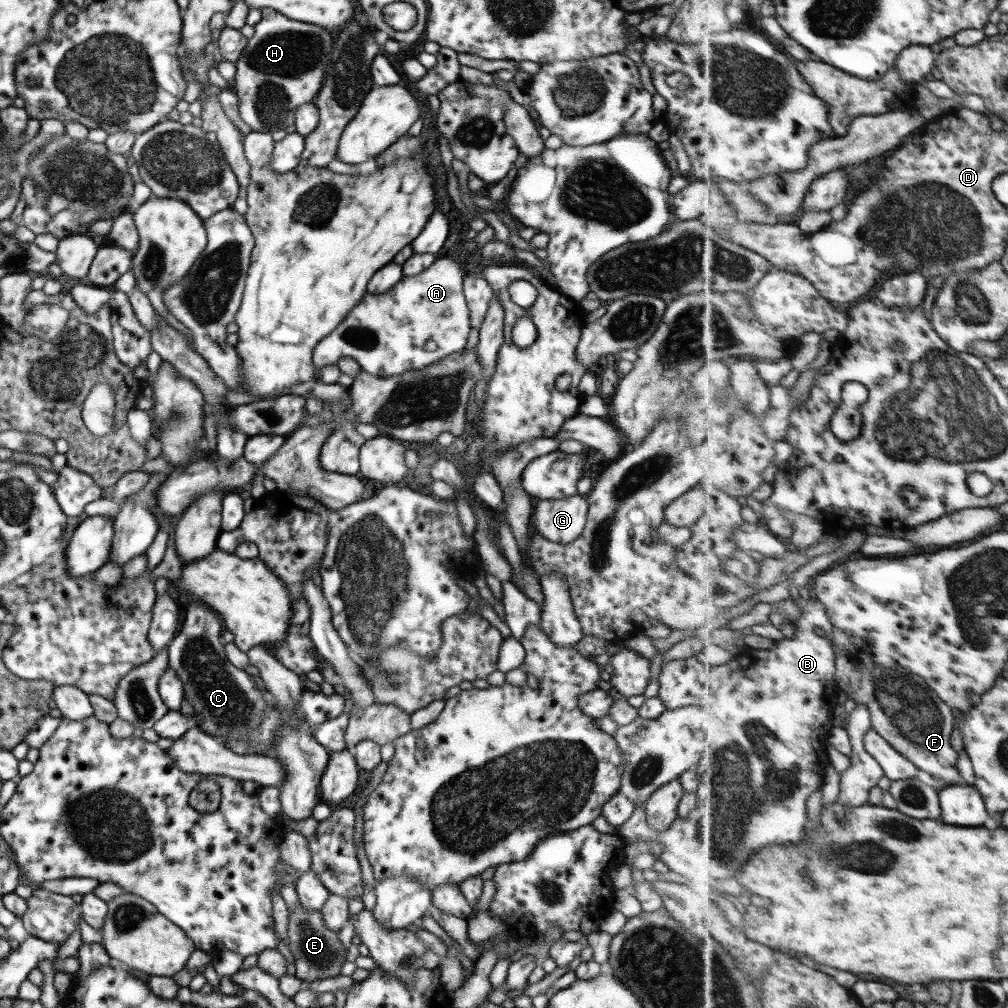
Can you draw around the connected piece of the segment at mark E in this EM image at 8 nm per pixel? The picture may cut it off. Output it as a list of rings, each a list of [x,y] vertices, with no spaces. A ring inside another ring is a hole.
[[[298,903],[295,911],[290,911],[288,923],[288,940],[287,945],[290,952],[294,955],[296,966],[296,977],[309,984],[315,980],[324,980],[340,975],[342,965],[351,957],[338,939],[338,931],[332,930],[324,924],[323,914],[321,911],[308,911]]]

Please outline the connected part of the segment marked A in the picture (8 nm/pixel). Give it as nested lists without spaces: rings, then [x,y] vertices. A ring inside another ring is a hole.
[[[438,256],[437,260],[421,274],[412,277],[402,276],[388,292],[367,293],[348,313],[348,317],[315,346],[313,363],[319,368],[337,364],[342,356],[350,356],[364,372],[378,378],[390,378],[404,374],[408,370],[422,370],[449,354],[463,350],[471,330],[468,304],[463,294],[463,281],[466,275],[467,272],[462,270],[458,261]]]

